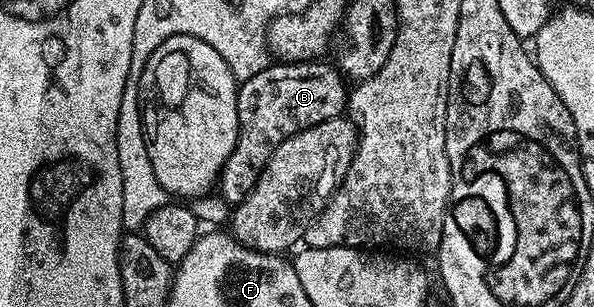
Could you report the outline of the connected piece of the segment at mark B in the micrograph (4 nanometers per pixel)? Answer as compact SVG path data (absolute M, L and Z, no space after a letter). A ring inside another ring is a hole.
M273 62L251 78L240 81L237 89L237 141L235 150L221 167L219 195L231 206L248 196L257 184L261 171L268 166L271 154L284 140L331 118L347 108L347 80L332 63Z

